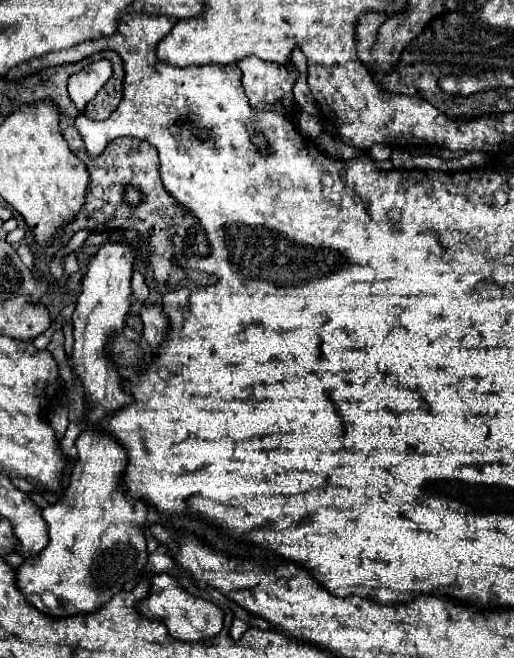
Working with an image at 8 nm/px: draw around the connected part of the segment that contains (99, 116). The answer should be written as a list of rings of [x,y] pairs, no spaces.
[[[106,50],[106,52],[100,52],[96,56],[90,56],[90,60],[98,60],[98,58],[112,60],[114,72],[112,72],[110,80],[106,82],[106,86],[96,94],[96,98],[90,100],[90,104],[86,104],[82,114],[92,118],[92,120],[106,120],[118,108],[118,104],[122,100],[124,68],[122,68],[122,58],[116,52],[112,52],[112,50]]]

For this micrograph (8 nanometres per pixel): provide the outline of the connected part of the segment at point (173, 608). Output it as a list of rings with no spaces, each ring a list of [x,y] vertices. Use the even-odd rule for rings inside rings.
[[[154,574],[150,578],[150,594],[140,606],[140,612],[146,618],[156,618],[164,622],[172,638],[178,638],[184,642],[198,642],[204,638],[214,638],[222,630],[222,622],[224,622],[224,614],[218,606],[214,606],[212,602],[204,598],[186,593],[184,588],[180,588],[178,580],[168,574]]]

